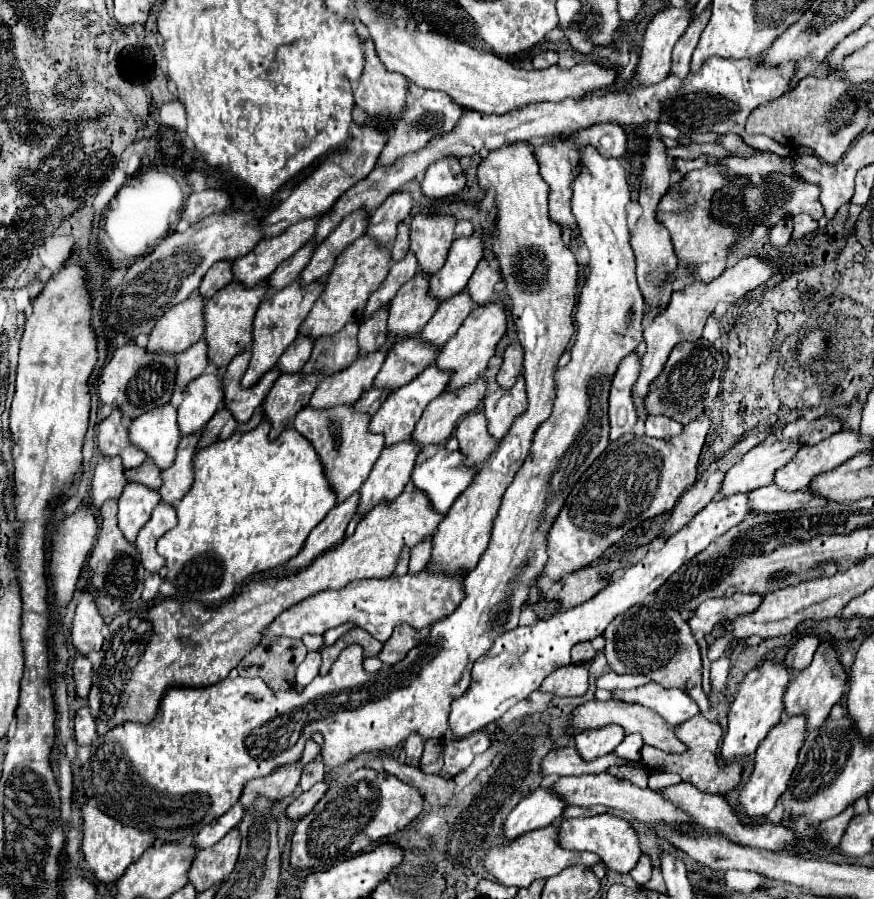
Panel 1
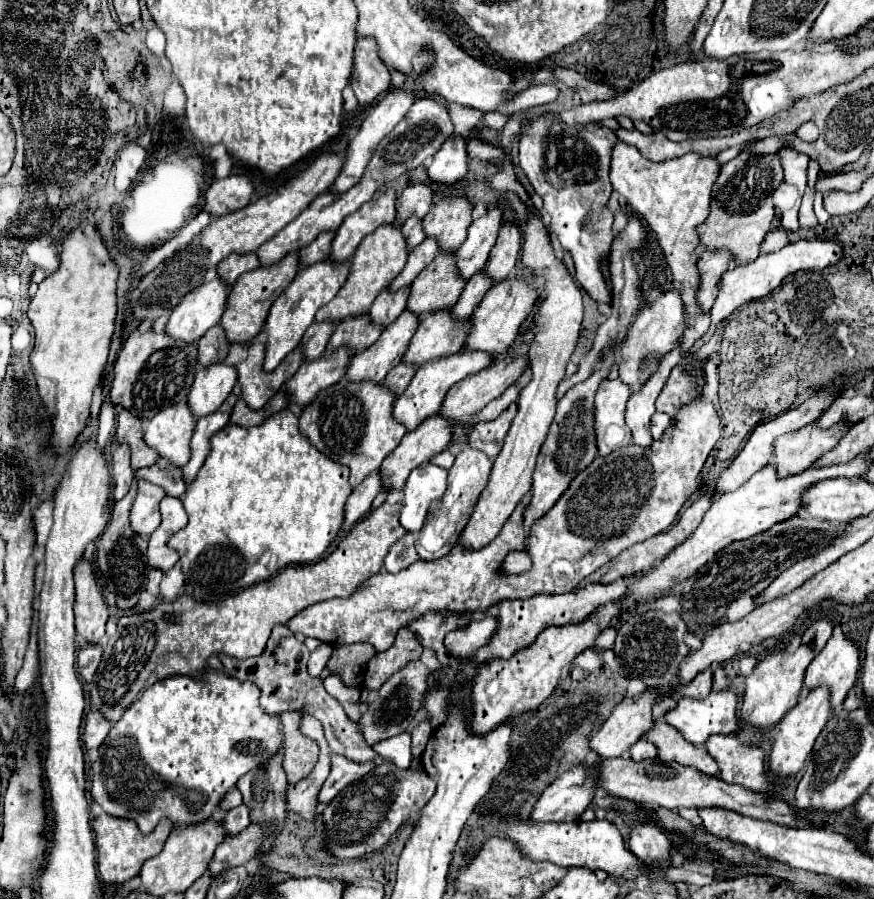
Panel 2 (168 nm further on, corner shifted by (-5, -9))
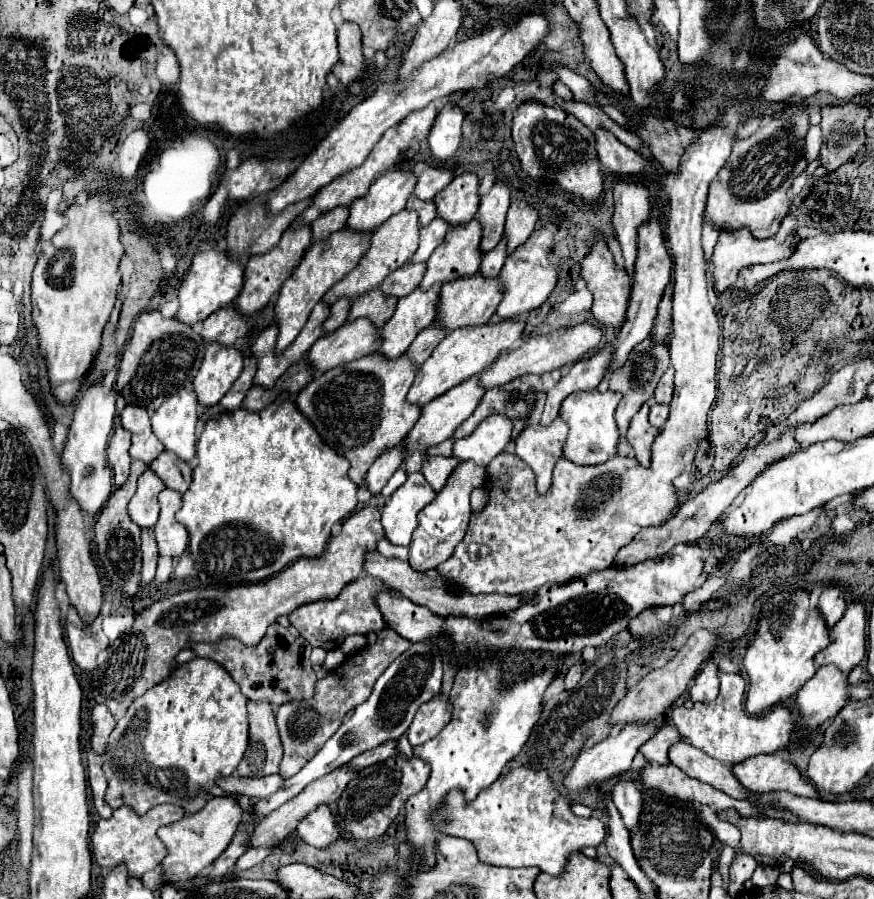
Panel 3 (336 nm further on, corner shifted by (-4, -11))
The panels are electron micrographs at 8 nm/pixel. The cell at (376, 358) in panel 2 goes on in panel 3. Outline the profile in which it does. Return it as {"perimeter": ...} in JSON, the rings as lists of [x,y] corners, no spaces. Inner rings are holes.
{"perimeter":[[[420,286],[398,300],[394,316],[382,326],[382,346],[378,352],[396,358],[408,350],[420,330],[436,320],[436,300],[440,300],[440,286],[422,290]]]}

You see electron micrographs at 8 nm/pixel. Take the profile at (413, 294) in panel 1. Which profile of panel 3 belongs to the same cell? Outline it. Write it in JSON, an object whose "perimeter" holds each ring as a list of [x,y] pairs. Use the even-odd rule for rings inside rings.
{"perimeter":[[[476,218],[464,228],[450,228],[444,242],[434,250],[428,260],[428,268],[422,280],[422,288],[430,288],[436,282],[448,282],[458,276],[472,276],[480,268],[480,224]]]}

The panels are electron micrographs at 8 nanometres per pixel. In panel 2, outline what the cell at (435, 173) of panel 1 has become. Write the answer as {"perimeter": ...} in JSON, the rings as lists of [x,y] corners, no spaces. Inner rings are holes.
{"perimeter":[[[455,134],[433,156],[433,164],[429,166],[427,174],[429,174],[431,182],[451,186],[451,184],[461,182],[465,178],[467,170],[469,170],[469,164],[467,164],[465,138]]]}

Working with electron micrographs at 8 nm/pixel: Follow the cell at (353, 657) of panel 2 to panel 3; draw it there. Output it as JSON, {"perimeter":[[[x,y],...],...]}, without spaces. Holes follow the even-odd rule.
{"perimeter":[[[354,634],[354,636],[348,636],[348,638],[342,642],[340,650],[342,650],[344,654],[350,654],[350,652],[358,652],[358,650],[364,648],[364,646],[366,646],[366,636]]]}

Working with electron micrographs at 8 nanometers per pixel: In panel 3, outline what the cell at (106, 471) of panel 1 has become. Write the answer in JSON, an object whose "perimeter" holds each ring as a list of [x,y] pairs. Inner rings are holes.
{"perimeter":[[[118,424],[114,434],[110,436],[110,442],[108,442],[108,462],[114,470],[114,484],[118,488],[126,482],[128,472],[130,472],[130,454],[128,454],[130,436],[132,434]]]}

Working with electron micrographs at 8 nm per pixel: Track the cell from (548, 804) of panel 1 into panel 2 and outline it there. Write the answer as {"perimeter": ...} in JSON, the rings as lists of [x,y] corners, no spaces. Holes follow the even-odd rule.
{"perimeter":[[[577,764],[569,772],[563,772],[557,780],[553,780],[545,788],[545,792],[539,796],[537,804],[533,806],[531,822],[575,822],[575,820],[579,820],[579,816],[589,808],[595,788],[597,786],[593,784],[593,778],[587,774],[587,766]]]}

